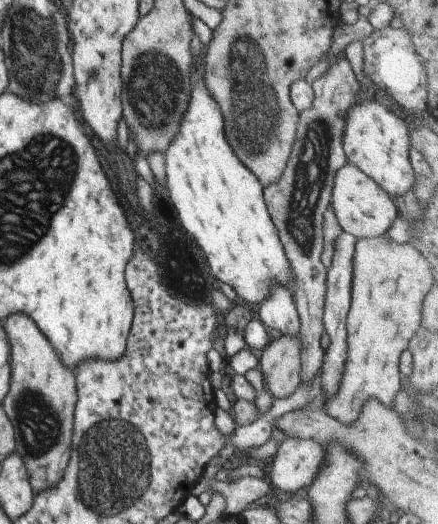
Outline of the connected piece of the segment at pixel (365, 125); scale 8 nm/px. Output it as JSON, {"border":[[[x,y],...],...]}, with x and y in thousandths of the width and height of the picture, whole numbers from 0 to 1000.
{"border":[[[852,189],[813,193],[785,223],[779,277],[790,307],[813,315],[888,372],[913,374],[943,355],[947,330],[934,315],[936,263],[920,227]]]}

